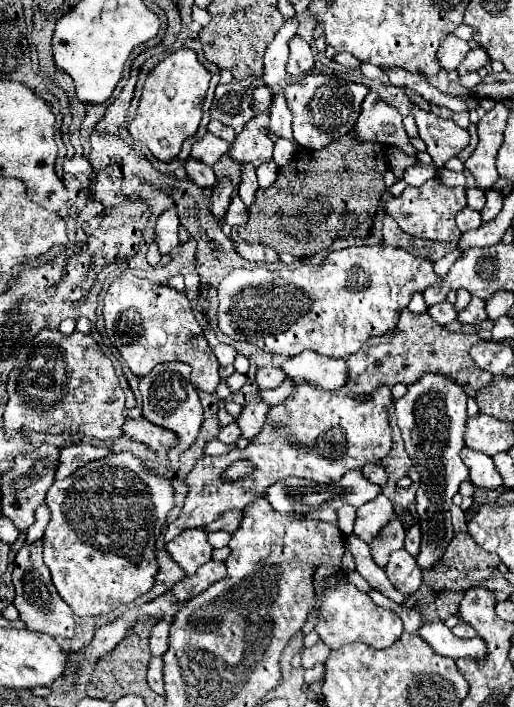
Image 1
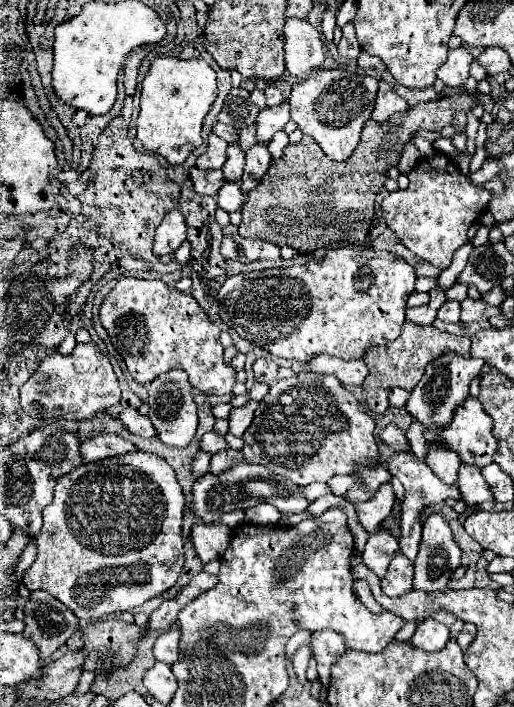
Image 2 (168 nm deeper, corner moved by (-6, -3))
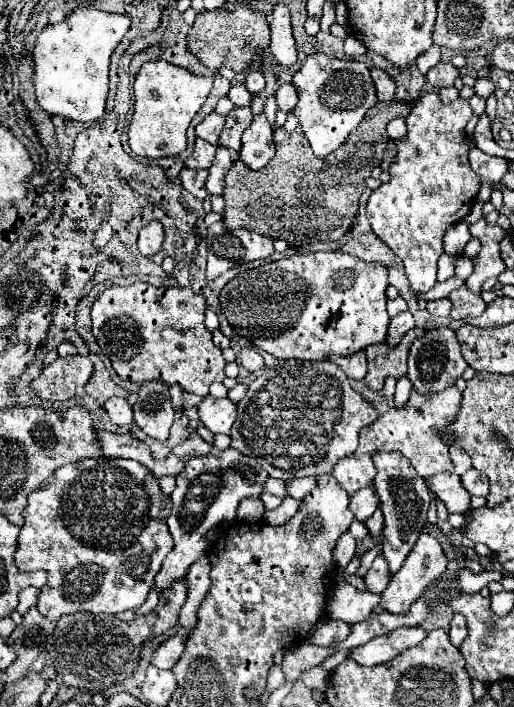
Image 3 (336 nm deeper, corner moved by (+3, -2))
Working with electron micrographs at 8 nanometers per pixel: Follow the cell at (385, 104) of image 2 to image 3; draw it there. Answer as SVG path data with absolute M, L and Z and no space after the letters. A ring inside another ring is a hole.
M371 69L371 77L373 77L373 85L377 89L377 101L393 101L395 83L381 69Z

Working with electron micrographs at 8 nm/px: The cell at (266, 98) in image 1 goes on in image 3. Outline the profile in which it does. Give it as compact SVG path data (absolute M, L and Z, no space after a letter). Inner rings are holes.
M233 85L233 87L231 87L231 91L227 93L227 97L229 97L235 105L239 105L239 107L249 105L249 103L251 103L251 99L253 99L253 95L245 89L245 85Z

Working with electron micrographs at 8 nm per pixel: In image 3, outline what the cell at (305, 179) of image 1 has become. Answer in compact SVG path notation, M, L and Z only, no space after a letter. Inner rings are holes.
M401 101L375 103L373 109L369 109L365 119L361 121L361 125L357 125L357 129L349 135L349 141L345 141L345 145L341 145L337 151L333 151L329 157L323 159L313 155L309 141L303 137L301 127L297 127L293 133L287 133L285 129L277 129L273 137L277 155L263 169L251 171L241 159L237 159L235 165L229 169L225 177L225 195L223 195L225 227L229 227L231 231L233 229L257 231L271 239L283 239L291 247L307 247L315 241L339 241L351 229L351 223L357 217L359 197L365 189L365 179L369 179L373 167L379 167L383 161L383 155L391 141L387 135L389 121L395 117L403 117L403 119L409 117L409 109L411 105Z

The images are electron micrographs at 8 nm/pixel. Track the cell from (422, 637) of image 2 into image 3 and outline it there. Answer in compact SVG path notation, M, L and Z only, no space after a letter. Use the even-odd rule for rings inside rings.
M401 627L401 629L395 629L393 633L375 637L369 643L353 649L351 659L367 667L379 665L379 663L391 661L393 657L407 651L409 647L415 647L425 637L427 637L427 631L423 627Z

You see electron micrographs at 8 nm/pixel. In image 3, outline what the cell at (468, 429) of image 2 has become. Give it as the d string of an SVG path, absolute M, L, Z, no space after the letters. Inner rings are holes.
M457 387L435 393L433 397L423 397L411 391L411 397L403 409L391 409L373 425L361 429L359 453L371 455L373 451L399 451L411 461L421 477L433 477L443 471L451 471L455 475L465 473L471 467L471 457L455 443L455 437L449 433L449 425L455 421L457 409L461 407L461 397L463 395Z

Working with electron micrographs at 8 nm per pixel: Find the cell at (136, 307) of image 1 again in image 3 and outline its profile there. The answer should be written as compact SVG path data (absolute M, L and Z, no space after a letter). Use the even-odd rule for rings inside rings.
M149 283L113 285L105 289L91 309L93 335L101 351L111 359L115 373L123 381L163 381L167 385L181 385L185 391L205 397L211 383L225 379L225 359L221 349L211 341L211 333L205 329L205 299L193 293L189 287L153 287Z

